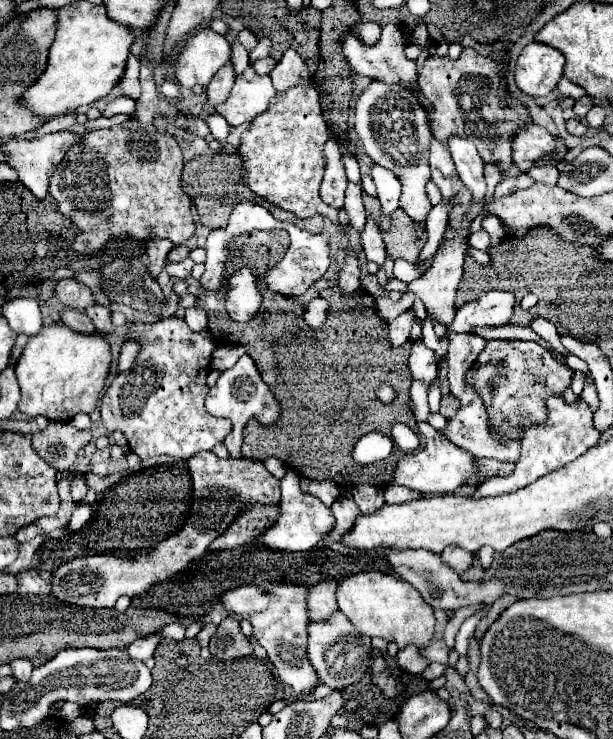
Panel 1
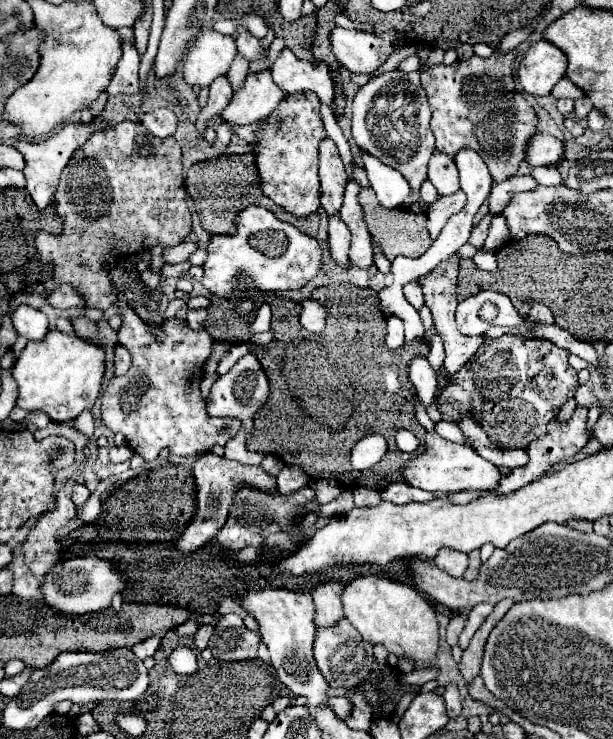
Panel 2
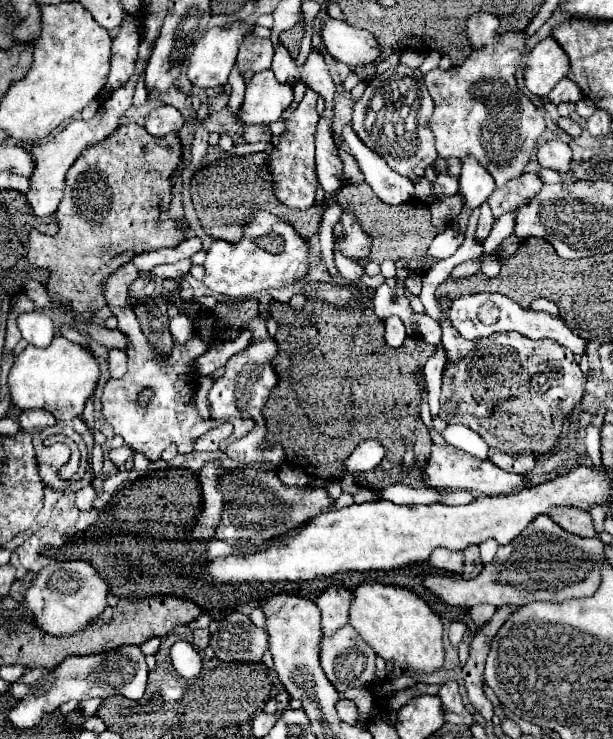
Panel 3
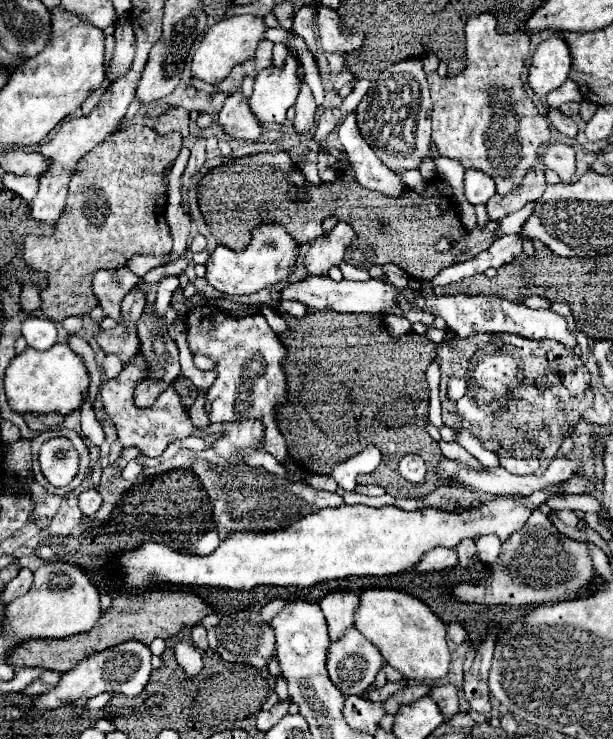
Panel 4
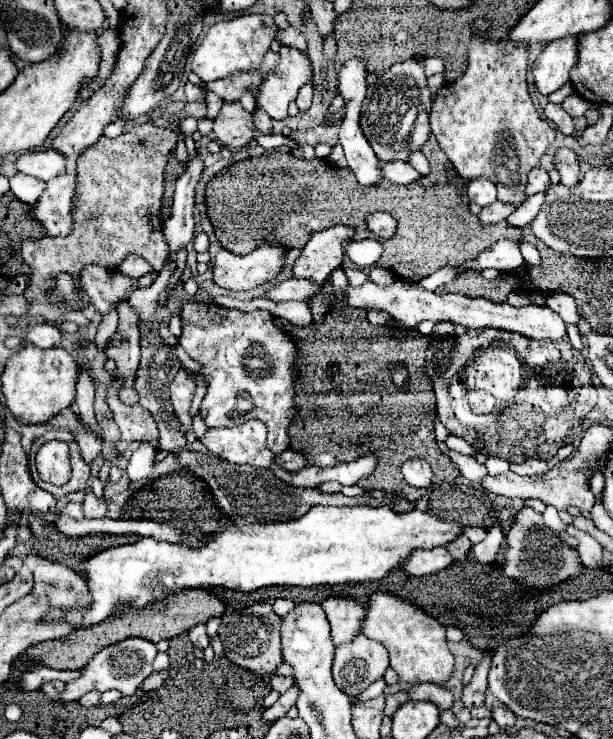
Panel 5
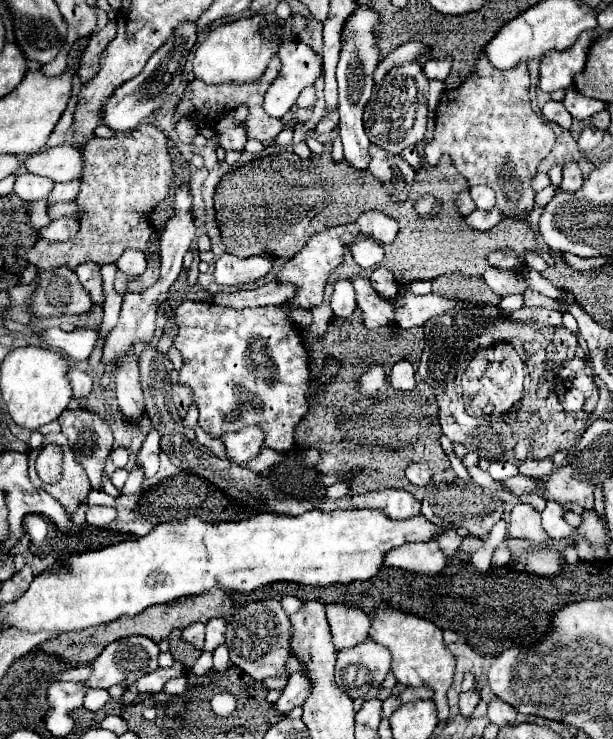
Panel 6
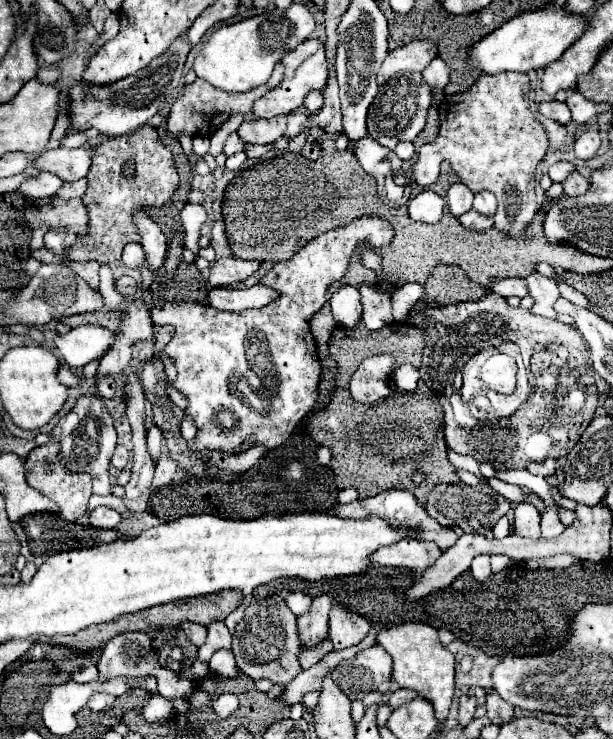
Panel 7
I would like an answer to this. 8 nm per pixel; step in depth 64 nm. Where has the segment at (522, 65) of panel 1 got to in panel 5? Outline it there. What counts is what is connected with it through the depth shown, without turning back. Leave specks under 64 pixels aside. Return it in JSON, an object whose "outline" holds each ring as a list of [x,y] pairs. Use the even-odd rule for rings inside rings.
{"outline":[[[566,36],[548,44],[534,62],[534,82],[538,92],[550,94],[570,82],[570,70],[578,60],[578,36]]]}

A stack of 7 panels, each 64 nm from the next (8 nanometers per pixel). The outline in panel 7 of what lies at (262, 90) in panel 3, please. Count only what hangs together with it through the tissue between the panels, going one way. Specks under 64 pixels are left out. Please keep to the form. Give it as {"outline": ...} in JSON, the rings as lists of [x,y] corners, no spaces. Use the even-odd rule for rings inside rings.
{"outline":[[[310,38],[306,42],[302,42],[296,52],[290,52],[288,56],[284,56],[284,80],[280,84],[280,88],[274,88],[270,90],[266,96],[262,96],[260,100],[254,102],[252,106],[252,116],[254,118],[274,118],[274,116],[280,116],[280,114],[290,114],[290,112],[296,112],[306,96],[310,92],[324,92],[326,90],[326,84],[328,84],[328,60],[326,60],[326,44],[316,40],[316,38]]]}

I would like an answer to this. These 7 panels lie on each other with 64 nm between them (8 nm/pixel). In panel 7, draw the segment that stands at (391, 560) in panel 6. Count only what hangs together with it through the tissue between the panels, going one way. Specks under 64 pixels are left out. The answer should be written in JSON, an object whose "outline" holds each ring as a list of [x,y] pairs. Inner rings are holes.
{"outline":[[[404,538],[392,546],[378,548],[372,554],[372,564],[380,566],[406,566],[426,570],[440,558],[442,550],[436,542],[420,542],[412,538]]]}

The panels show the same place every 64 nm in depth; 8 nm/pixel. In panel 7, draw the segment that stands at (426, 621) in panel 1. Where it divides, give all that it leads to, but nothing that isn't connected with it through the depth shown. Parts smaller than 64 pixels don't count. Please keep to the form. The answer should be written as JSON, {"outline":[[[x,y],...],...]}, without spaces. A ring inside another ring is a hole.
{"outline":[[[404,622],[388,626],[388,630],[382,630],[376,640],[394,660],[394,682],[400,688],[414,690],[426,698],[434,706],[438,722],[444,722],[454,698],[454,654],[438,642],[438,632],[428,624]]]}

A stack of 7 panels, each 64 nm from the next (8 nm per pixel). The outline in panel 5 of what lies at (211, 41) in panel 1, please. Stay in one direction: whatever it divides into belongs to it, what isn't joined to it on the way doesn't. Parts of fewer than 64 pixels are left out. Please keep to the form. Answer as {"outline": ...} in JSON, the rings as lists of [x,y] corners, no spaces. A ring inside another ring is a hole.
{"outline":[[[254,14],[254,16],[240,16],[240,18],[232,18],[232,20],[222,20],[206,32],[202,44],[194,52],[192,72],[202,82],[208,84],[208,82],[214,82],[220,78],[228,78],[234,72],[256,70],[256,68],[260,68],[264,54],[276,42],[276,32],[278,32],[278,28],[274,24],[274,16],[268,16],[268,14]]]}

